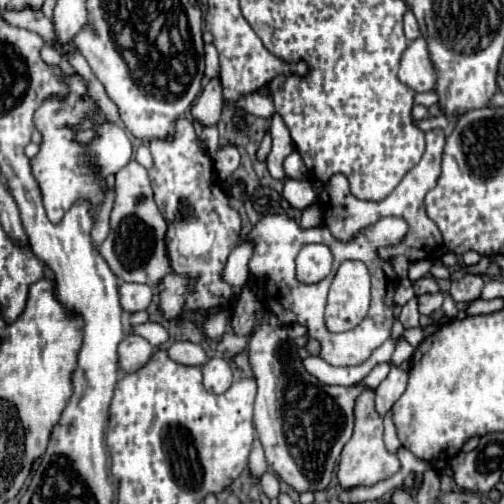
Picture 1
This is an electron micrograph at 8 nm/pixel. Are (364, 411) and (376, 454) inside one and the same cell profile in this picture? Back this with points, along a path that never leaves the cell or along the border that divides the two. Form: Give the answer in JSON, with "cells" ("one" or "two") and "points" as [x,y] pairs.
{"cells":"one","points":[[358,435]]}

